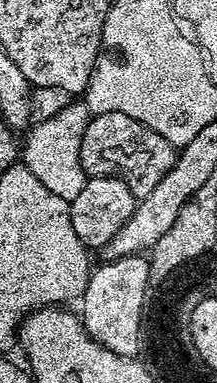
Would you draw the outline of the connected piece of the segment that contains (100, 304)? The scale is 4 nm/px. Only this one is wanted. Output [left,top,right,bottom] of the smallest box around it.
[79,254,149,356]

